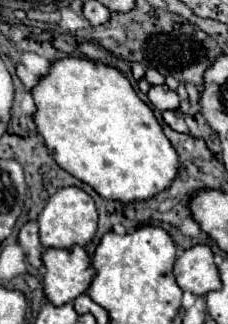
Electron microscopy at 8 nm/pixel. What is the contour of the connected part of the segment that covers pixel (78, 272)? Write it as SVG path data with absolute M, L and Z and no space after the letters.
M71 246L65 250L49 248L43 254L43 264L47 268L43 278L45 294L55 306L63 306L85 294L97 274L91 266L87 250L81 246Z

